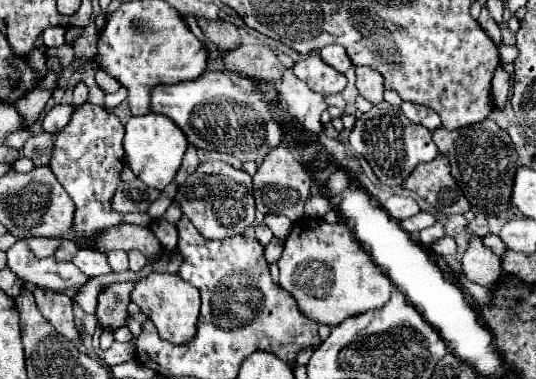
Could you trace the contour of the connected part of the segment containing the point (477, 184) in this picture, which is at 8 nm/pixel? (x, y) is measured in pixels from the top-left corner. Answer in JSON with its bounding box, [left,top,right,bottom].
[433,119,519,215]

